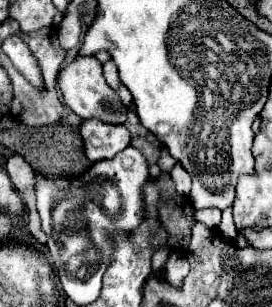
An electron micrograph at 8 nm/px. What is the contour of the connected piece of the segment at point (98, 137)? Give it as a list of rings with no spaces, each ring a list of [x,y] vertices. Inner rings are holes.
[[[99,119],[83,121],[79,131],[85,143],[85,157],[91,163],[113,159],[119,151],[129,147],[131,141],[131,133],[125,125],[105,125]]]

